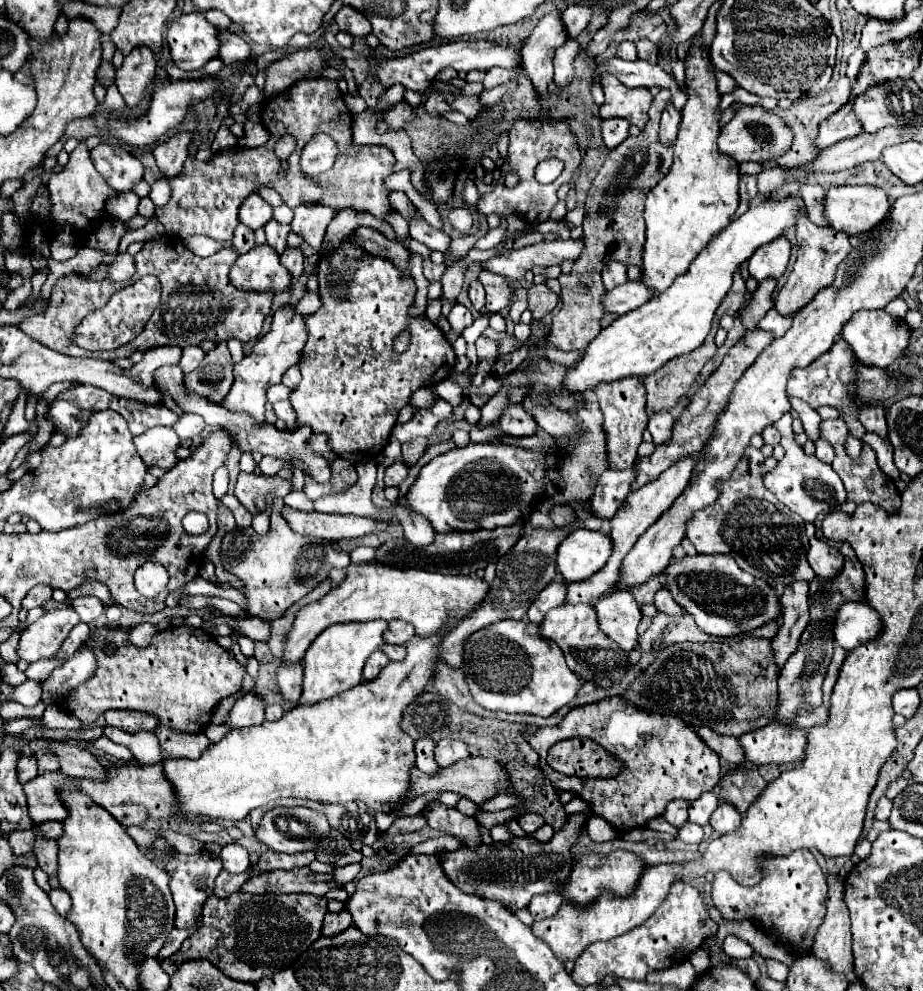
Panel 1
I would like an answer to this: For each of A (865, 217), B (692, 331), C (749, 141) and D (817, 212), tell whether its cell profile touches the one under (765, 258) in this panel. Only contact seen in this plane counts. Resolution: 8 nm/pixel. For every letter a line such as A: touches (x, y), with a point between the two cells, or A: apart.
A: apart
B: touches (762, 245)
C: apart
D: apart

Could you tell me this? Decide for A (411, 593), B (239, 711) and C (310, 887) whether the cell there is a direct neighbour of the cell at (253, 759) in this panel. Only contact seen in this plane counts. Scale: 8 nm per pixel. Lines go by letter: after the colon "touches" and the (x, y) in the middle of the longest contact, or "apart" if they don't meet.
A: touches (430, 635)
B: touches (249, 725)
C: apart

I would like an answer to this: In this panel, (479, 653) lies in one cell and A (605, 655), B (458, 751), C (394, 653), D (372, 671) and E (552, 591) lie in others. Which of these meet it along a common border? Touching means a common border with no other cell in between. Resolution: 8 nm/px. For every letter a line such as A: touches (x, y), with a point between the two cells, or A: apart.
A: touches (562, 652)
B: apart
C: apart
D: apart
E: touches (532, 621)

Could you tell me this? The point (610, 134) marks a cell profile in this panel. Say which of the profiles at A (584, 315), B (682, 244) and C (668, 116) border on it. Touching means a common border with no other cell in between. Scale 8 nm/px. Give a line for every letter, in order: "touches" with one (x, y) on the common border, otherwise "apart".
A: touches (621, 142)
B: apart
C: apart

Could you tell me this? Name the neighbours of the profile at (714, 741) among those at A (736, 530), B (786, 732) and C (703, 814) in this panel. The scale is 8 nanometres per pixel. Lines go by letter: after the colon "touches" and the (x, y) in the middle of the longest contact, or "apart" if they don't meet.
A: apart
B: touches (742, 748)
C: apart

